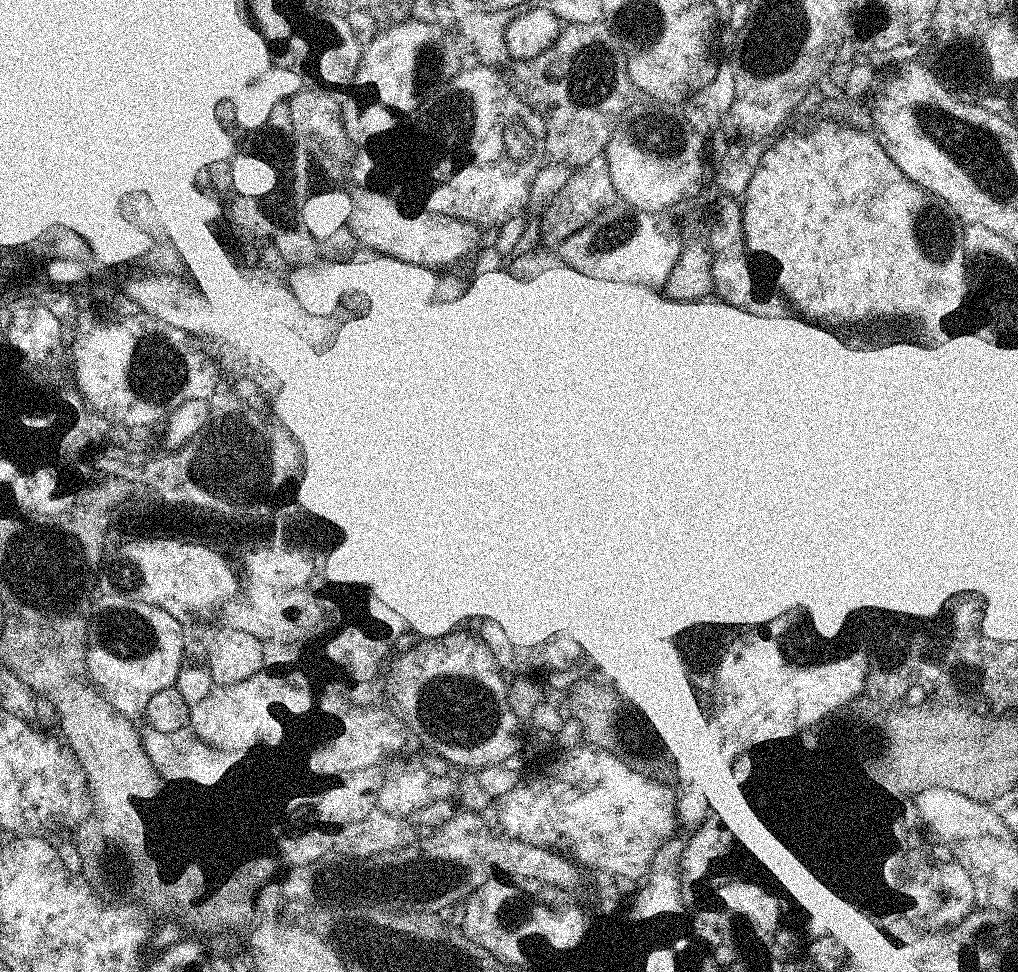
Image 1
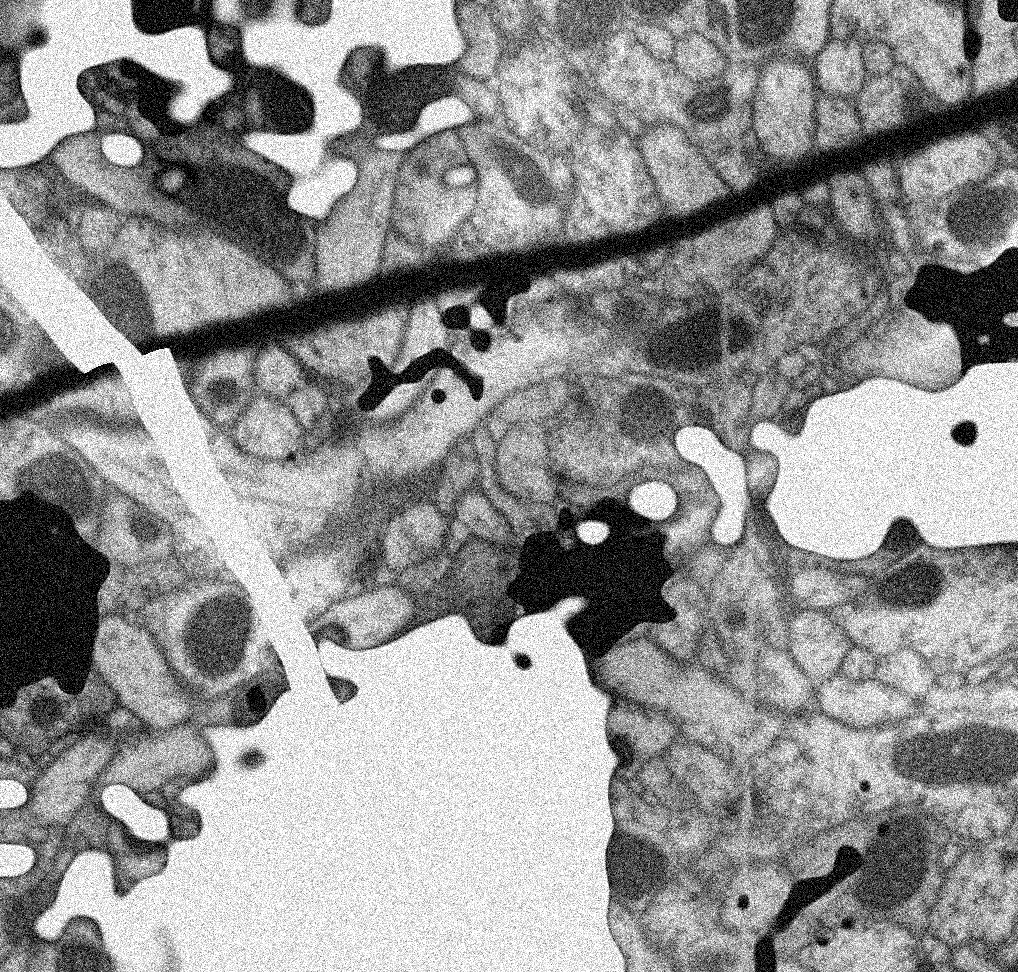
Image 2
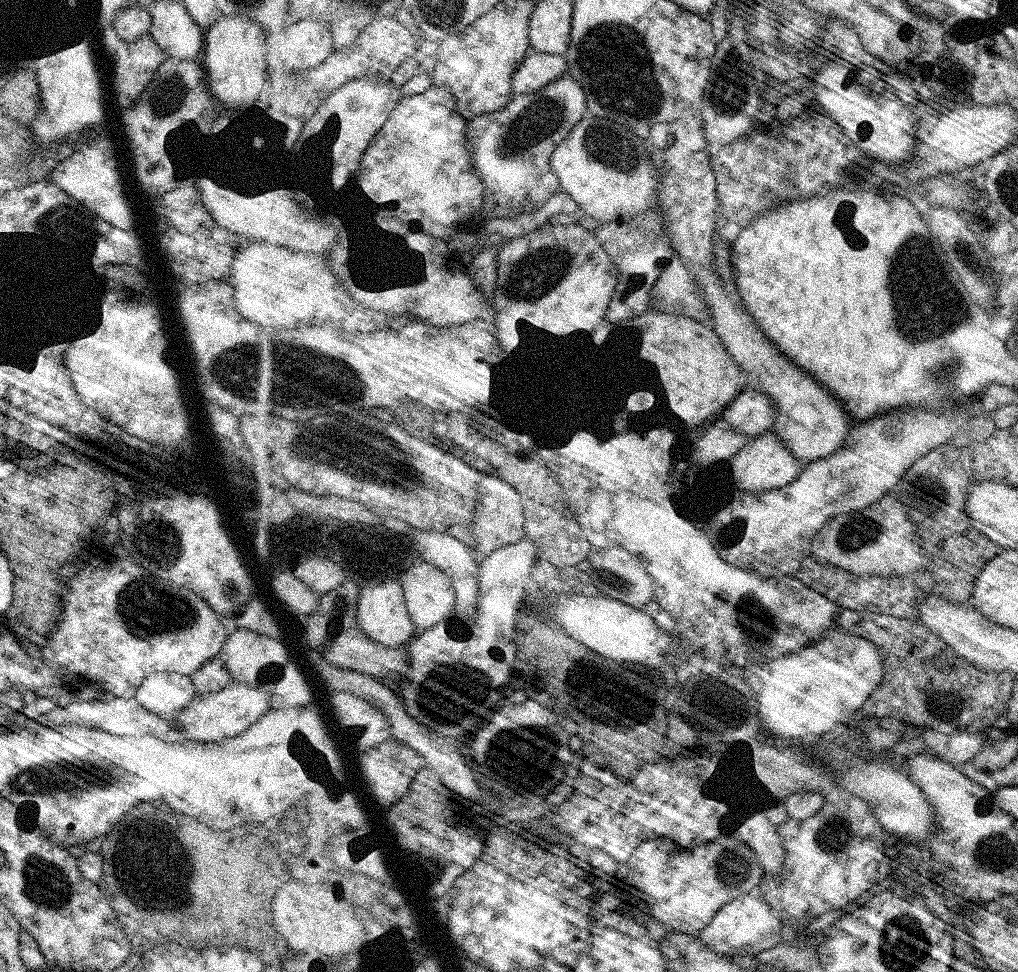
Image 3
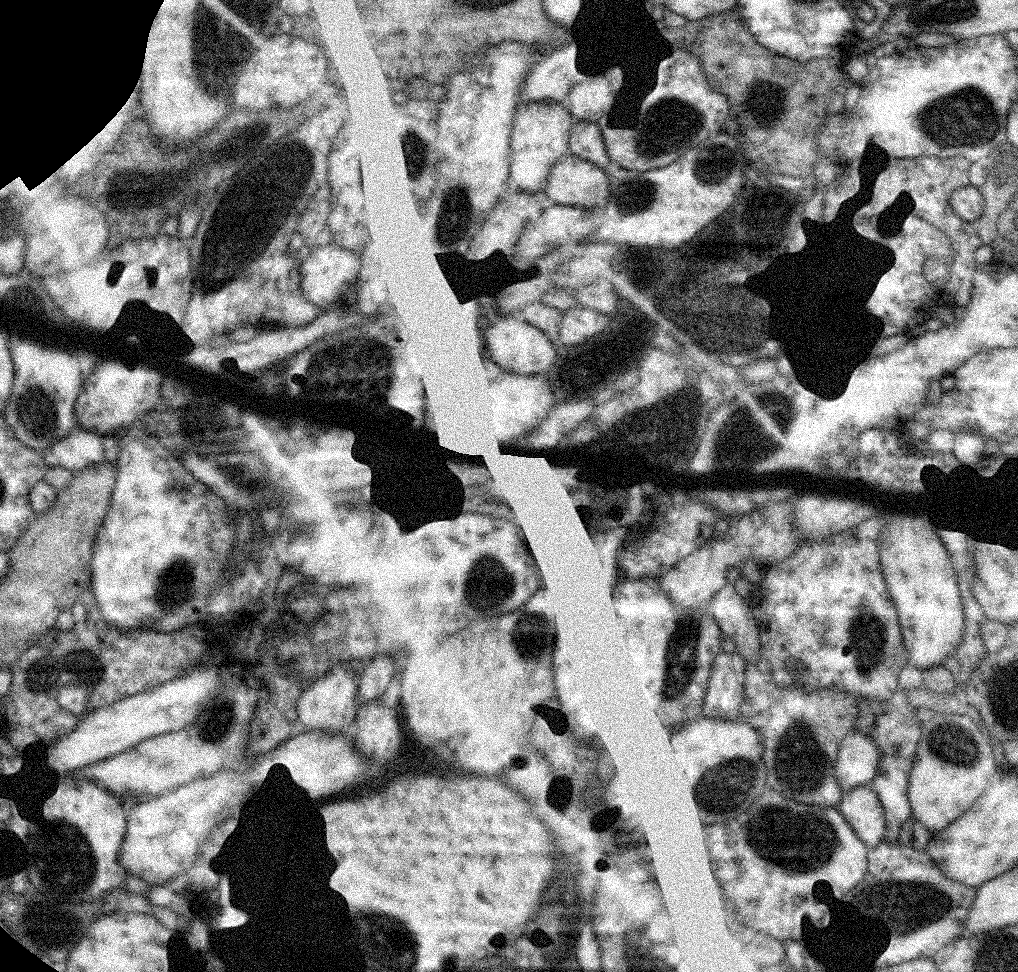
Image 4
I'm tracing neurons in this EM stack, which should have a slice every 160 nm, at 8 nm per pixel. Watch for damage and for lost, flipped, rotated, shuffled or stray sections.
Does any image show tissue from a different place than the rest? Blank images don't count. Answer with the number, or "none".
none

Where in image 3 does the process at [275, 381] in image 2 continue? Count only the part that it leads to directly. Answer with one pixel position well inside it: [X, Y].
[753, 412]

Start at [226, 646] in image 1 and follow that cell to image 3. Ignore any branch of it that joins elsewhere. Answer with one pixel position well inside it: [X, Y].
[253, 660]

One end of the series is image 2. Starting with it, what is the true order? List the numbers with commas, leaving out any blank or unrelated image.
2, 3, 4, 1

